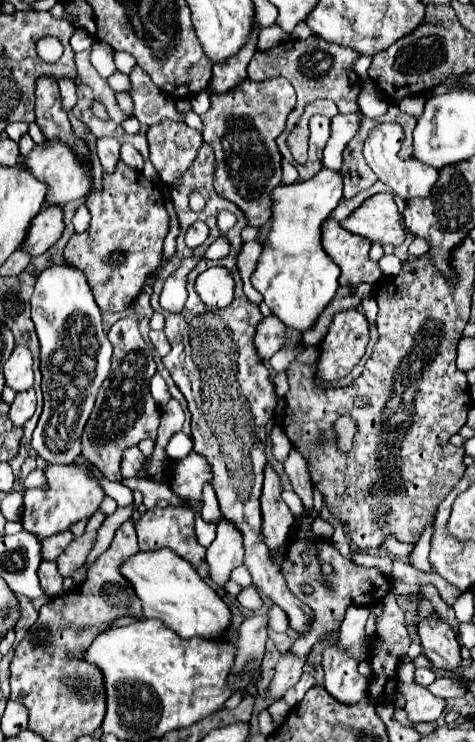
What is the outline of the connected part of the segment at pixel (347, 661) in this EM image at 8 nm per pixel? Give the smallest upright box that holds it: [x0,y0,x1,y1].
[324,642,368,704]

